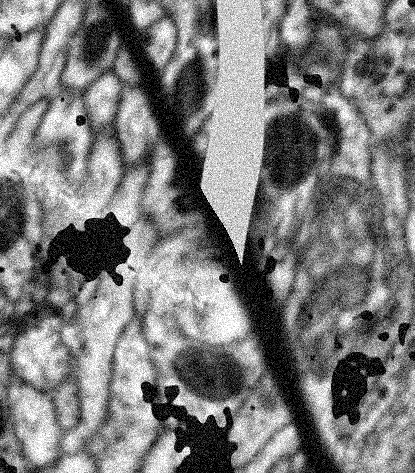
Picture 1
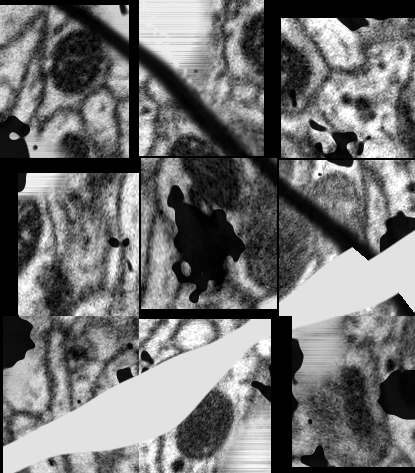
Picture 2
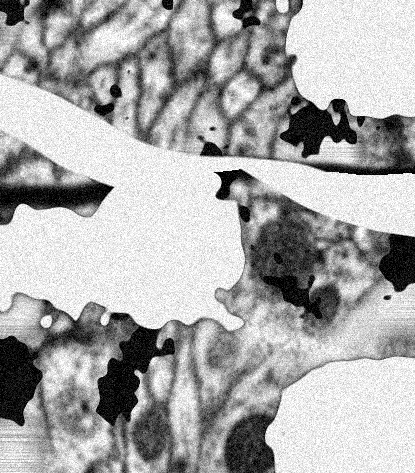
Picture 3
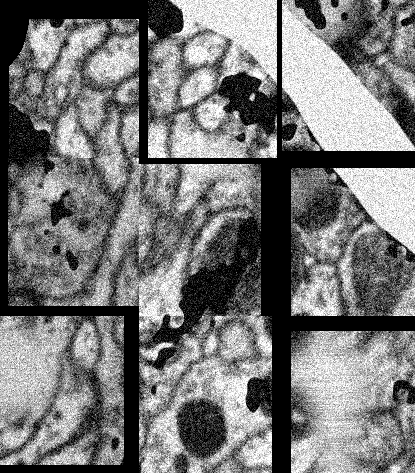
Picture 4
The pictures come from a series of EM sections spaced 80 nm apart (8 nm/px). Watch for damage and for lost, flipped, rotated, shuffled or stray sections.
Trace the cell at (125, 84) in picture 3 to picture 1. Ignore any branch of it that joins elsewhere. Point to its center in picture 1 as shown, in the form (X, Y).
(105, 175)

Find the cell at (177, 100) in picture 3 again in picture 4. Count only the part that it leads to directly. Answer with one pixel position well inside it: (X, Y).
(54, 321)

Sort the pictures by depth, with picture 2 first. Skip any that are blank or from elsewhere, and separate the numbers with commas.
2, 1, 4, 3

